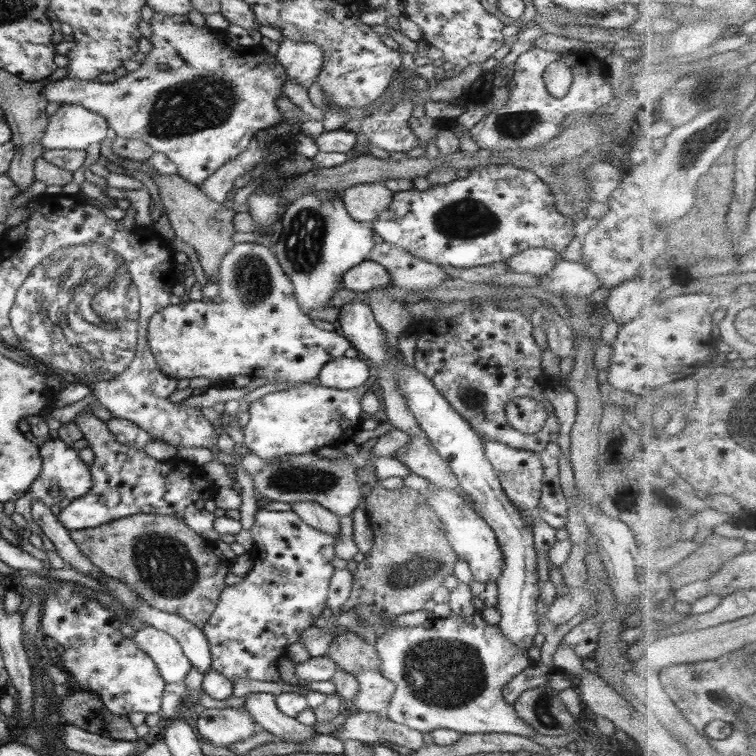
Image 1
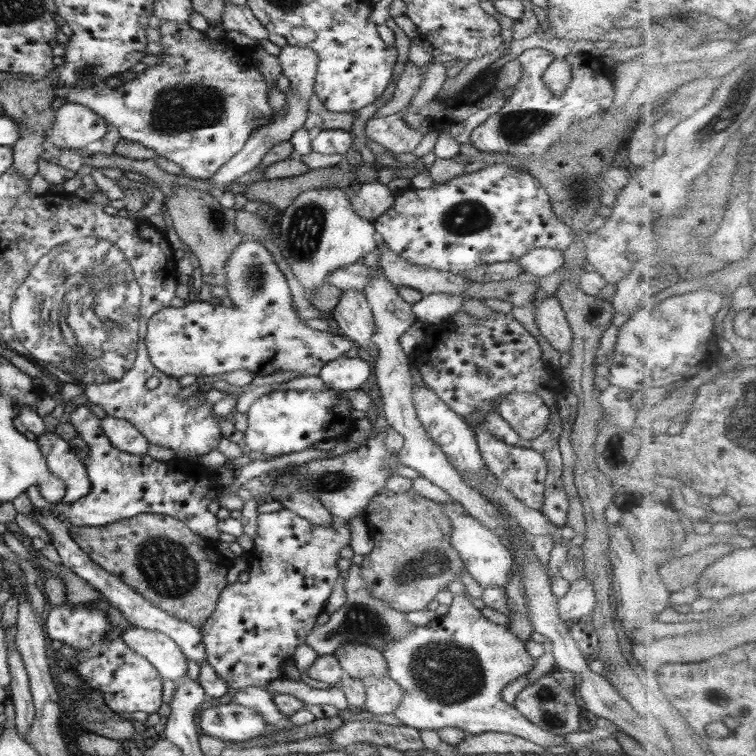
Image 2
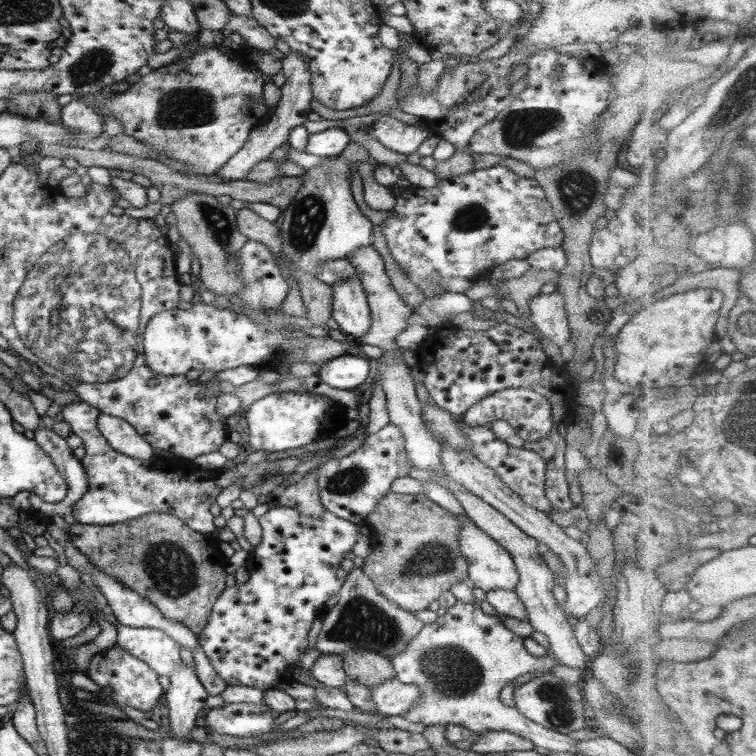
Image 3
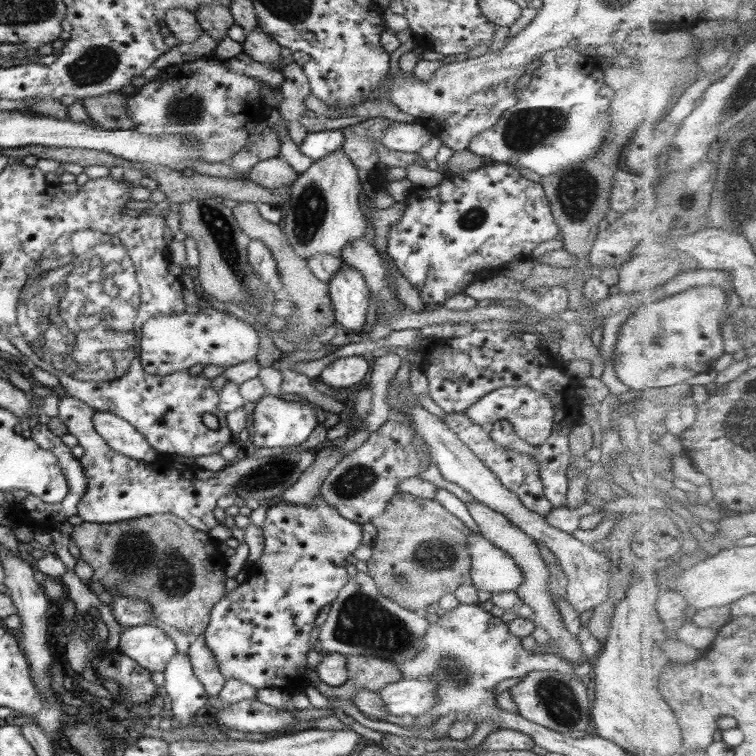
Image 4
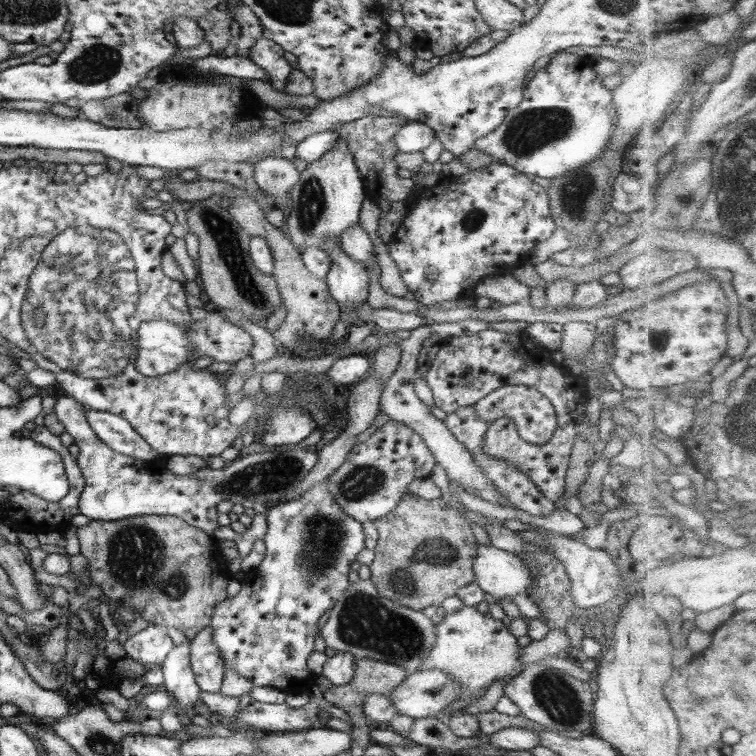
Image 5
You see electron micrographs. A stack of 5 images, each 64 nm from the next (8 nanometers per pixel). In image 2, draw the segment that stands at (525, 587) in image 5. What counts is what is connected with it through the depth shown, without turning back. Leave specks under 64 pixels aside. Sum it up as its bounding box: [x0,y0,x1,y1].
[441,498,513,588]

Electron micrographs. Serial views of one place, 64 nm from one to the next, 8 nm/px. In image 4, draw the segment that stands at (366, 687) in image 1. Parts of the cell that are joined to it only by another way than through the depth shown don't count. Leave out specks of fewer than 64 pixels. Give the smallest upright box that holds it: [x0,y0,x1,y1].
[379,679,435,718]

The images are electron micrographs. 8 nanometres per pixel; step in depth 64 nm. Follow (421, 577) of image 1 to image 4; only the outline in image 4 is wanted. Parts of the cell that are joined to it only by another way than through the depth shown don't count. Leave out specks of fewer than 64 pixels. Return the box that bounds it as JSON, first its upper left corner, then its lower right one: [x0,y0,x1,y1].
[366,491,471,613]

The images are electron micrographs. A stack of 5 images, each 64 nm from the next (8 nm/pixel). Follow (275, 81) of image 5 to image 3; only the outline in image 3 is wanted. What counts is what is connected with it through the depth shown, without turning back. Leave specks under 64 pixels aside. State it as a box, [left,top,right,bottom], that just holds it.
[223,12,276,53]

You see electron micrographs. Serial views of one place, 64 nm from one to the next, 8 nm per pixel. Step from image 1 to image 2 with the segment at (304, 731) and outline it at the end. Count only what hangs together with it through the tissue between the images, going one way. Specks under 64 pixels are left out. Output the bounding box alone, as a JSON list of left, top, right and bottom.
[231,686,292,731]

